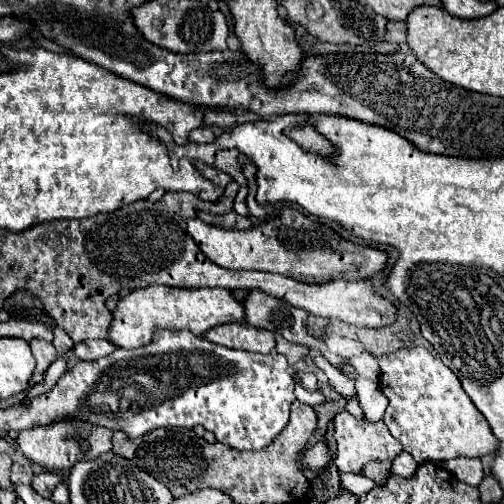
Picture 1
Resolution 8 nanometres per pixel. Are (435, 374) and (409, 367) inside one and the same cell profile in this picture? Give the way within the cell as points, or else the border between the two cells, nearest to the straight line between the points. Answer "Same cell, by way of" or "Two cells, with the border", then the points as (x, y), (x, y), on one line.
Same cell, by way of (428, 362)

